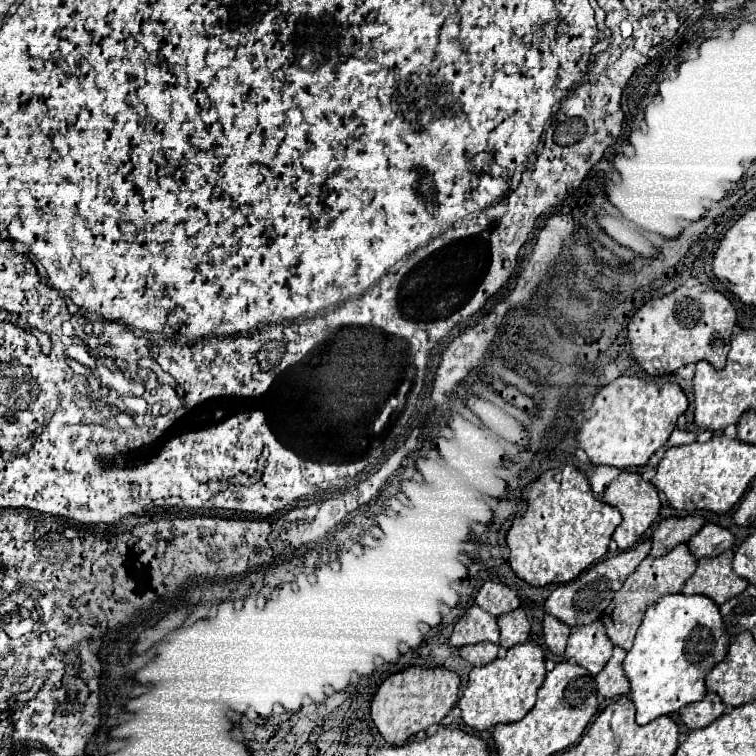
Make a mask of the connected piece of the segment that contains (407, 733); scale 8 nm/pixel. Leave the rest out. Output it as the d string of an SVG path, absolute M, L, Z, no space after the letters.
M411 666L403 672L391 674L375 692L371 702L371 718L379 734L389 744L405 744L419 730L427 730L439 724L447 712L457 704L459 698L459 676L445 668L419 668Z

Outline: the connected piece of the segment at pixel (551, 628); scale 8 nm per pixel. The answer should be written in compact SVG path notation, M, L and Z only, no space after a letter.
M545 616L545 620L543 620L543 638L545 638L547 648L553 654L557 654L557 656L563 656L565 654L565 646L567 646L569 632L571 630L563 622L559 622L557 618Z

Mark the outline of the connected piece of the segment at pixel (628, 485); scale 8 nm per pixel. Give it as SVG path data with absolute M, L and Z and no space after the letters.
M621 472L609 484L609 488L603 494L603 502L617 508L621 512L621 516L623 516L621 524L613 532L613 540L617 542L619 550L633 548L645 536L645 532L655 522L655 518L659 516L659 510L661 510L661 502L659 502L659 494L657 494L655 486L651 482L645 482L639 474L631 474L631 472Z

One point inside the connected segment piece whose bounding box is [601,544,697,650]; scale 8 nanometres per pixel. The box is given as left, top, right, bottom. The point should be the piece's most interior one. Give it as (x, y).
(655, 577)

